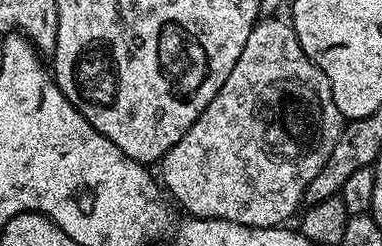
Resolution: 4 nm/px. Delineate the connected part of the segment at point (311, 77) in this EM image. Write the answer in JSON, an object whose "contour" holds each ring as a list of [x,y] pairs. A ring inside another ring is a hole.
{"contour":[[[266,18],[256,22],[253,32],[249,32],[249,40],[245,40],[245,48],[217,96],[209,100],[189,132],[161,159],[161,182],[166,193],[196,218],[229,220],[257,228],[283,226],[286,218],[300,209],[299,201],[304,201],[313,176],[321,172],[343,131],[345,119],[337,104],[333,104],[325,72],[305,56],[290,21]]]}

